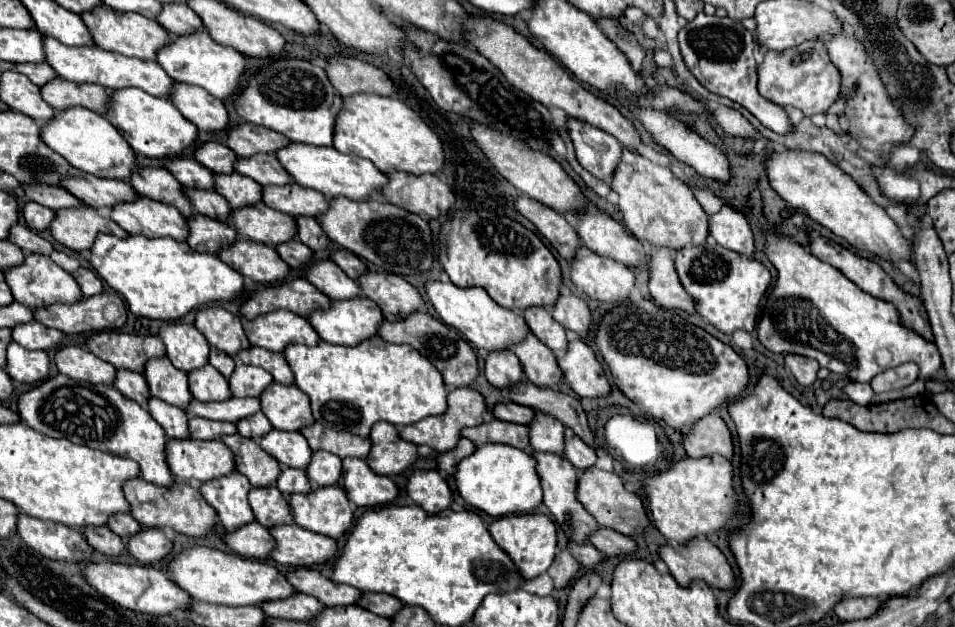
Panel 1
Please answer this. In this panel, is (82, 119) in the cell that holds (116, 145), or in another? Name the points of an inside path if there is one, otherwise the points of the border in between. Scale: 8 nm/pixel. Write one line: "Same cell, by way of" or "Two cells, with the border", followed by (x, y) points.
Same cell, by way of (114, 149)

